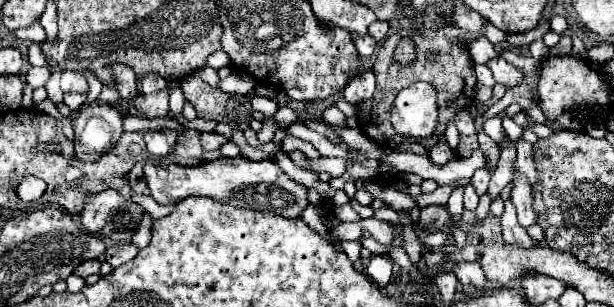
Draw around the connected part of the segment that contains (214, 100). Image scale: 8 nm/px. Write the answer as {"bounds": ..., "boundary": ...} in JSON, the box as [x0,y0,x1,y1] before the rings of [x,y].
{"bounds":[181,75,253,129],"boundary":[[[199,75],[181,81],[185,99],[197,109],[199,117],[229,123],[233,129],[249,129],[253,119],[253,107],[249,97],[237,93],[223,93],[221,89],[209,87]]]}

